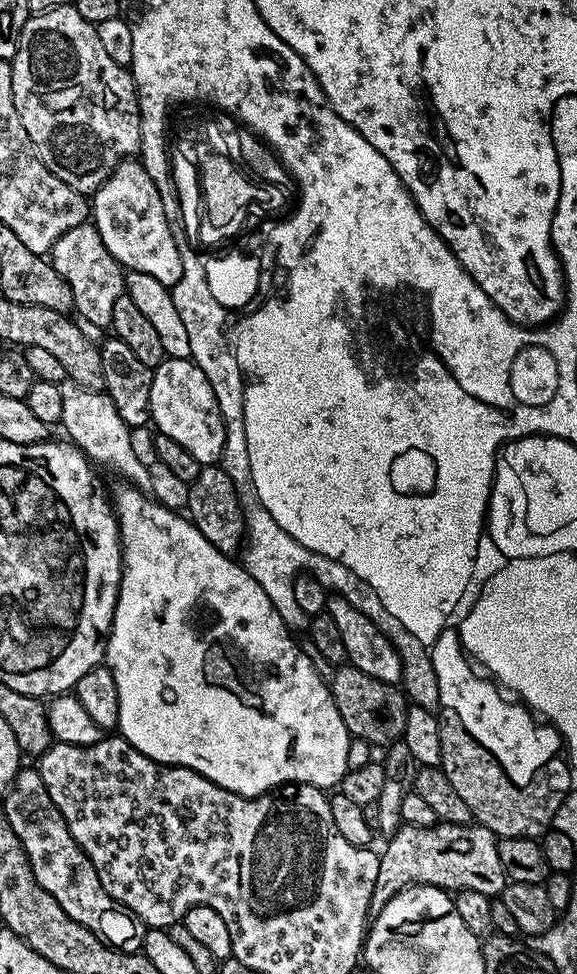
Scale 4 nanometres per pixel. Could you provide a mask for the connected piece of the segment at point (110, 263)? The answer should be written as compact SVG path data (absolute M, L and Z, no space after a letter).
M85 222L74 226L74 230L66 230L66 234L62 234L58 242L54 242L50 263L66 282L66 286L70 286L72 307L77 313L80 311L79 319L94 322L94 326L101 330L107 329L112 322L114 302L125 295L126 272L110 254L110 250L106 250L95 224Z

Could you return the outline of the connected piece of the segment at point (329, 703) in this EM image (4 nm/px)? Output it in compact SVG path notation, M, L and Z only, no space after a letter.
M123 487L117 490L116 500L114 496L114 511L120 525L120 593L106 641L106 663L114 674L115 685L118 686L119 735L151 760L157 760L160 764L192 768L199 776L205 776L210 782L236 792L239 796L261 796L281 784L309 784L325 790L335 789L340 779L350 770L346 762L350 737L342 722L342 714L338 714L336 709L331 687L312 665L313 657L308 657L296 645L296 636L279 617L274 602L270 602L270 598L260 590L251 575L246 574L243 567L236 568L235 559L215 551L191 520L179 511L162 507L151 495L135 487Z

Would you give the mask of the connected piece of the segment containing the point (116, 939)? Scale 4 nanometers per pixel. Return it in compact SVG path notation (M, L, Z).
M21 767L8 791L3 793L2 800L2 810L10 826L14 826L14 834L18 834L22 850L26 850L26 858L34 870L34 878L38 878L38 886L42 886L42 890L46 890L46 894L50 894L54 902L74 918L74 922L91 930L109 948L117 948L120 952L140 952L144 946L146 926L124 905L106 894L90 858L70 834L58 806L54 806L54 798L50 798L50 790L46 790L46 782L42 782L39 767Z

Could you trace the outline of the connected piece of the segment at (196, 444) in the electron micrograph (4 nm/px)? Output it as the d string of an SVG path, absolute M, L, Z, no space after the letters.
M165 358L152 373L150 386L151 423L155 431L166 438L174 438L198 458L203 465L219 465L226 446L224 419L218 406L218 398L196 361Z

